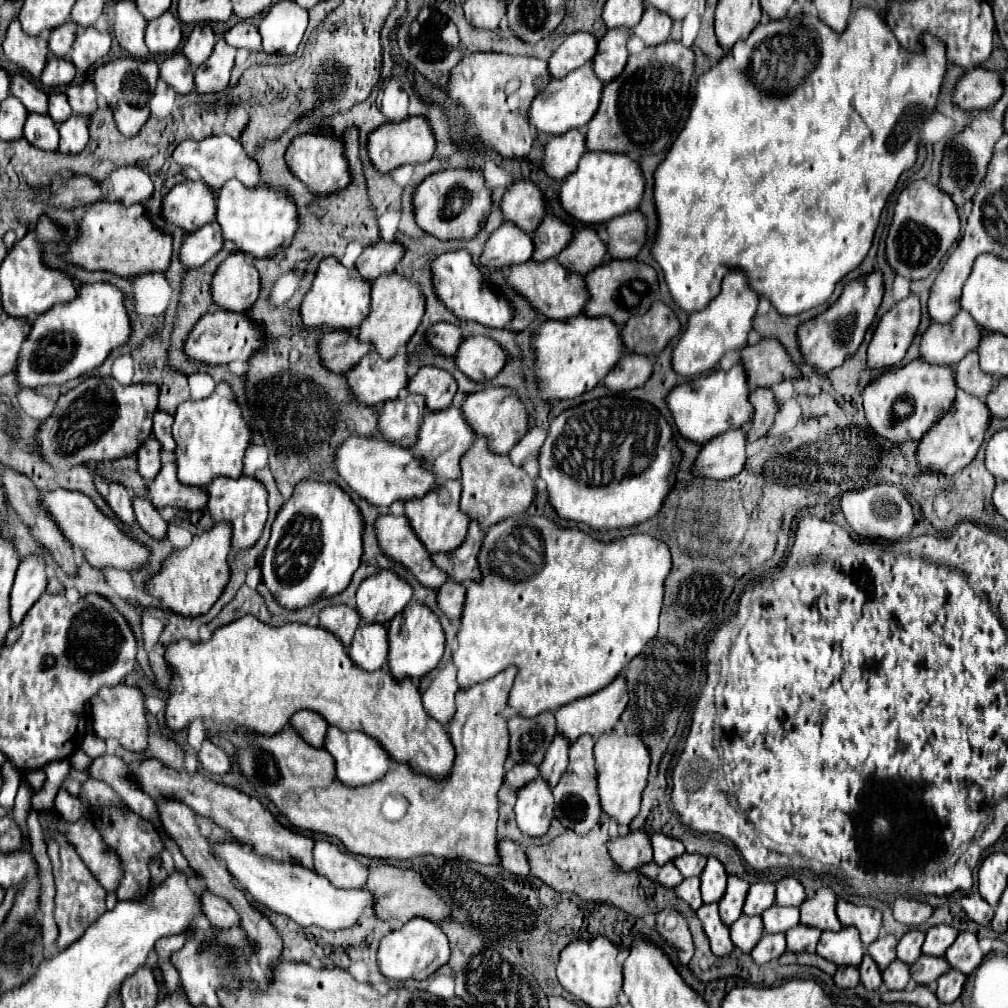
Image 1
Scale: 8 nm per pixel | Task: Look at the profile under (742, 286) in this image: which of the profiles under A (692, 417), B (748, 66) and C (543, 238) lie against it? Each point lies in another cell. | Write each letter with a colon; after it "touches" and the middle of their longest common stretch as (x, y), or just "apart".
A: touches (702, 374)
B: touches (722, 284)
C: apart

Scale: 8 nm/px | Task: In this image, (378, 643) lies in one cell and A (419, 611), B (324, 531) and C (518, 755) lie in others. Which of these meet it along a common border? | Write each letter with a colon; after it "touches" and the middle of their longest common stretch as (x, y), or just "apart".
A: touches (388, 645)
B: apart
C: apart

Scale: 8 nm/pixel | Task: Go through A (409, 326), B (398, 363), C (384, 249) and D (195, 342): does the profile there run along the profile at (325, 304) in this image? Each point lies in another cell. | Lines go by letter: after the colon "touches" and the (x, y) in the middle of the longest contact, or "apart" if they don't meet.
A: touches (370, 307)
B: apart
C: touches (363, 276)
D: apart

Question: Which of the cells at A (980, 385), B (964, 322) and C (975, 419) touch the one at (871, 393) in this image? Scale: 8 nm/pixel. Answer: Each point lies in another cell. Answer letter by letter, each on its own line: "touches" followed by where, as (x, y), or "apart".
A: touches (955, 377)
B: touches (934, 363)
C: touches (942, 417)

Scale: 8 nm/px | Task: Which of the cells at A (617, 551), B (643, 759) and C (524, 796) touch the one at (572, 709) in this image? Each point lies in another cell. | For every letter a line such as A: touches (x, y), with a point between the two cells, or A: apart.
A: touches (588, 693)
B: touches (605, 732)
C: apart

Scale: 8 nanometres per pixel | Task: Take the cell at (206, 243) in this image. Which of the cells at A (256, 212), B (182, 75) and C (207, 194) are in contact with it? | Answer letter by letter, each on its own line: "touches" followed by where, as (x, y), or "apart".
A: touches (221, 230)
B: apart
C: touches (200, 227)

